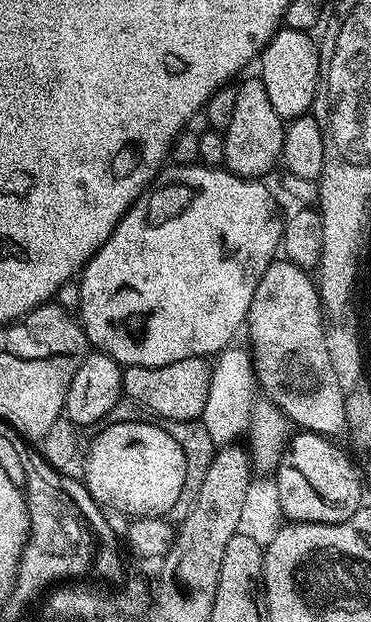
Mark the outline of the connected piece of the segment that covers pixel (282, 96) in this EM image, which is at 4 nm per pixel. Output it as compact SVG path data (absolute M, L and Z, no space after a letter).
M282 27L265 45L259 57L259 75L267 86L267 98L275 106L275 114L283 118L304 116L313 107L318 84L322 78L318 41L308 32Z

